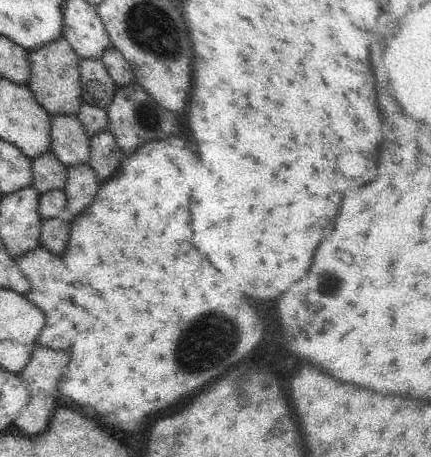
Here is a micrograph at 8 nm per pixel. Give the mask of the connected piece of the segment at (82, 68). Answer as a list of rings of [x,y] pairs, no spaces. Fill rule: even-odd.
[[[79,57],[79,76],[83,101],[99,108],[109,108],[115,94],[116,82],[107,74],[101,59]]]

